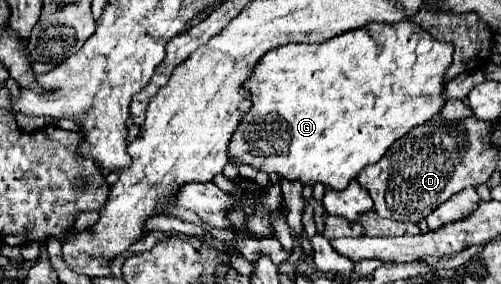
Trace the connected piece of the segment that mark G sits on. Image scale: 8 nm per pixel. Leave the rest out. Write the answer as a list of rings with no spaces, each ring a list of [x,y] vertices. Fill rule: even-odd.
[[[402,19],[394,25],[366,25],[322,45],[282,45],[258,61],[244,89],[252,95],[250,111],[240,119],[230,145],[228,157],[238,165],[250,165],[268,175],[276,173],[288,181],[322,183],[340,191],[366,165],[378,163],[390,145],[406,135],[412,127],[430,121],[444,105],[444,71],[452,63],[452,45],[436,41],[426,31],[412,31],[414,23]]]

